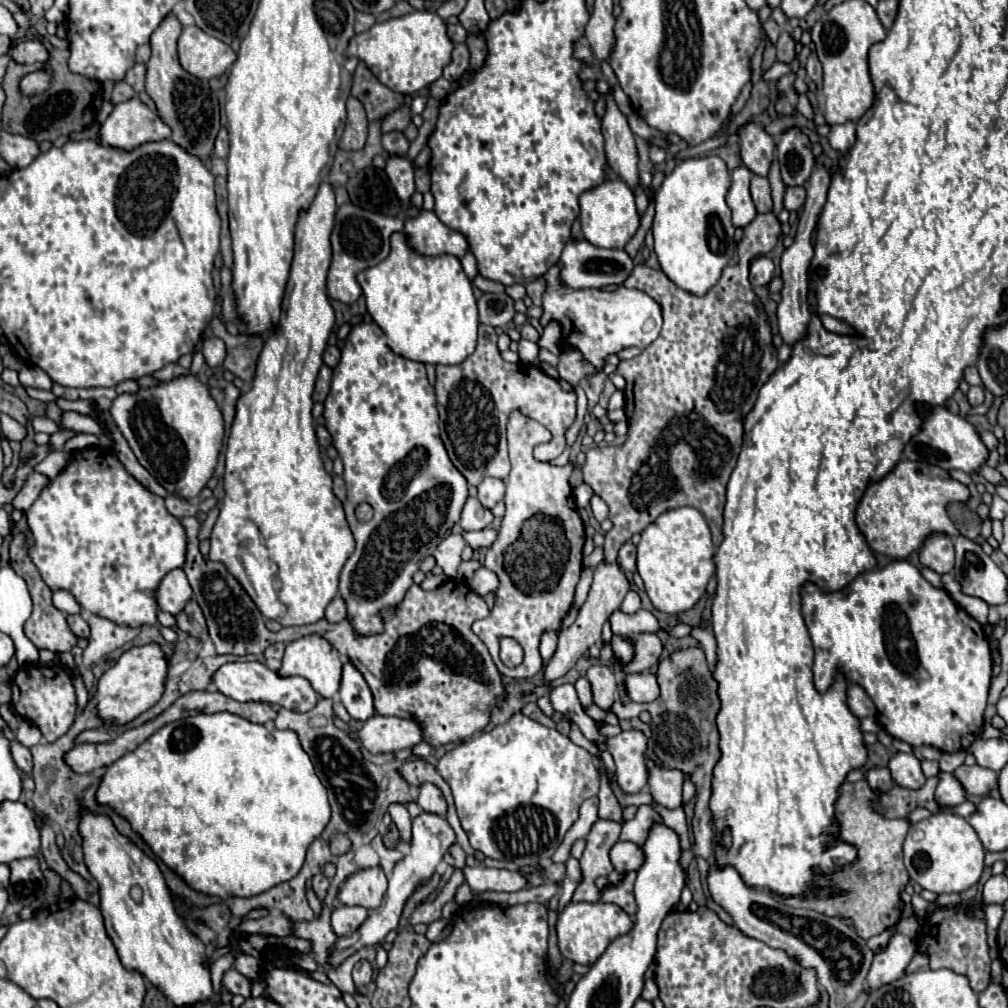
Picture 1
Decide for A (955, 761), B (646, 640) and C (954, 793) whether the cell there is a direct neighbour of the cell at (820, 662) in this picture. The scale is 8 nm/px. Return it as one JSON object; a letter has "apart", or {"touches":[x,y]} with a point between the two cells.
{"A":{"touches":[955,751]},"B":"apart","C":"apart"}

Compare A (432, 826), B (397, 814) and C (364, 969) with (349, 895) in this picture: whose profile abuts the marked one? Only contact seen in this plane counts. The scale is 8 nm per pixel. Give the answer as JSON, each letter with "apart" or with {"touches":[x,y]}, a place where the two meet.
{"A":{"touches":[383,894]},"B":"apart","C":"apart"}

